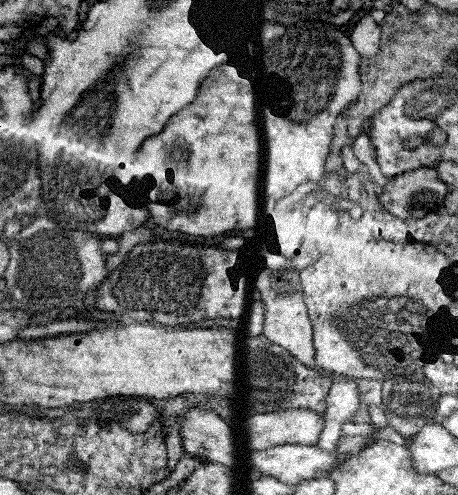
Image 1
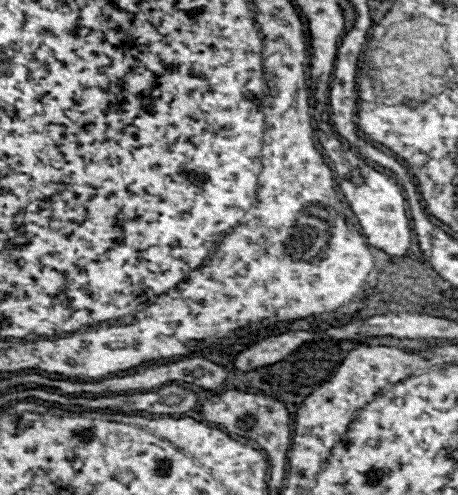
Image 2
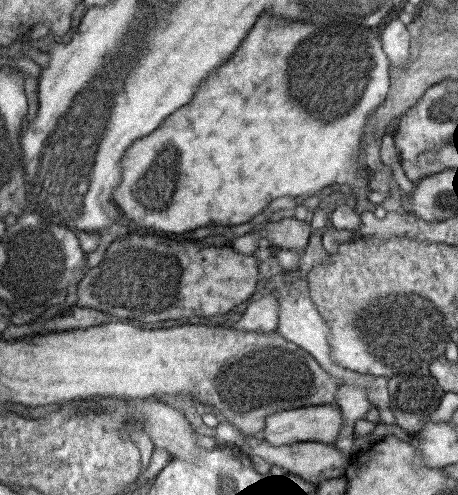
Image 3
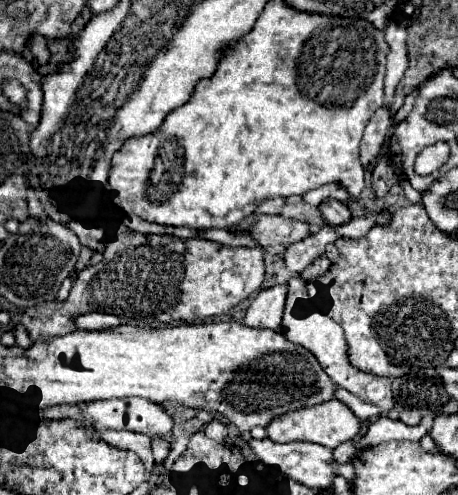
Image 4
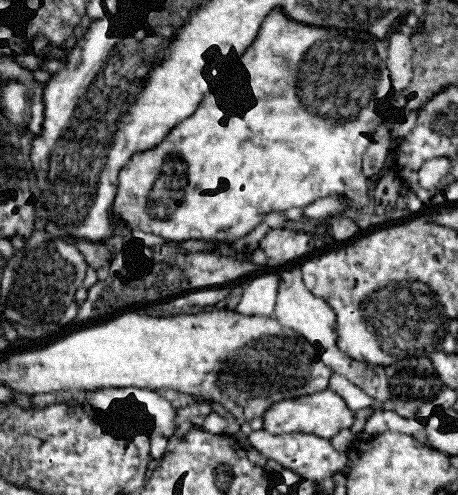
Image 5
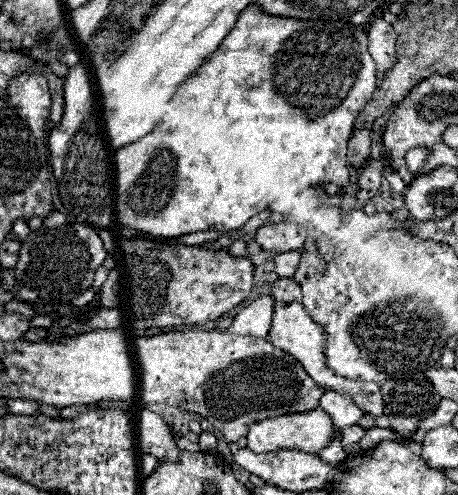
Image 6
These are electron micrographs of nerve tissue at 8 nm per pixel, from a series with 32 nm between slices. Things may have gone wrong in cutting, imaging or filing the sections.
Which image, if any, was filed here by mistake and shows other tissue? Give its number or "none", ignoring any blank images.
2

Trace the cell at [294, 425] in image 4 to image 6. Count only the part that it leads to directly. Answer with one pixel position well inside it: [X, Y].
[309, 431]

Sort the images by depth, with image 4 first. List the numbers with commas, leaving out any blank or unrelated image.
4, 5, 6, 3, 1

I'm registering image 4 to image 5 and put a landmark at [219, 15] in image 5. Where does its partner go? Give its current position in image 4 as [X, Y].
[216, 6]

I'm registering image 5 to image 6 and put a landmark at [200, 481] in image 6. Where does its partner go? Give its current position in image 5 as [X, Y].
[211, 465]

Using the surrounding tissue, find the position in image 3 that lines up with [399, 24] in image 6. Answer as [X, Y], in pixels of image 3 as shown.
[413, 26]

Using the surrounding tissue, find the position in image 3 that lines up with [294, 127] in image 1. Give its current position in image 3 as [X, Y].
[320, 129]

